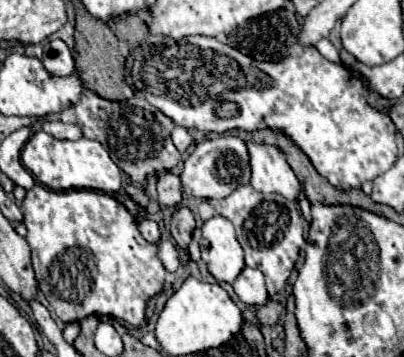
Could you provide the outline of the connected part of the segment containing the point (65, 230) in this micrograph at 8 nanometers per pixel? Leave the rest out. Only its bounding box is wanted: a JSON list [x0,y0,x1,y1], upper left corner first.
[21,184,165,326]

